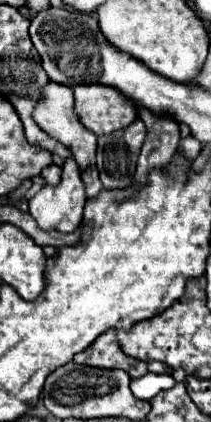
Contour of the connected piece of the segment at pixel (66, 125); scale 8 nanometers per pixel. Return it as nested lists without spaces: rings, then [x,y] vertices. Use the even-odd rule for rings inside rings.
[[[48,81],[48,85],[42,89],[42,97],[34,107],[32,113],[36,125],[46,131],[50,137],[58,139],[60,143],[64,143],[70,151],[72,157],[76,159],[76,163],[80,165],[80,169],[86,169],[90,165],[94,165],[94,157],[96,157],[96,135],[90,133],[90,129],[86,129],[78,117],[74,117],[74,91],[66,85],[58,85],[54,81]]]

